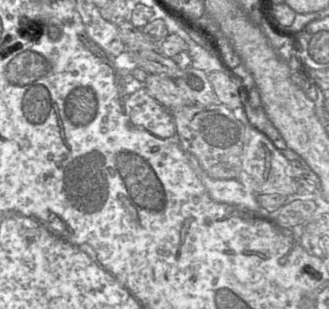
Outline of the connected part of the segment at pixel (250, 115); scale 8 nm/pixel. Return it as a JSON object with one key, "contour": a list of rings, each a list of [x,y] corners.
{"contour":[[[242,63],[233,68],[232,71],[234,71],[235,74],[242,79],[244,88],[248,95],[249,103],[246,104],[244,109],[244,116],[248,123],[265,134],[278,150],[282,151],[287,149],[286,143],[281,134],[268,119],[264,109],[262,108],[259,92],[255,86],[251,73]]]}

